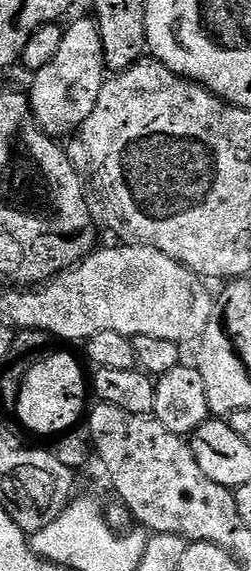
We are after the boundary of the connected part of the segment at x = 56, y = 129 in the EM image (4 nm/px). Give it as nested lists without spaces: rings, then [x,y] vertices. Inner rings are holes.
[[[94,17],[79,18],[63,31],[61,48],[57,56],[45,64],[45,68],[34,71],[29,89],[32,114],[44,133],[56,140],[78,131],[89,120],[97,104],[97,96],[105,81],[102,38]]]

